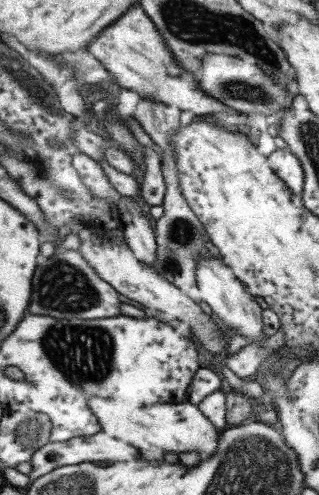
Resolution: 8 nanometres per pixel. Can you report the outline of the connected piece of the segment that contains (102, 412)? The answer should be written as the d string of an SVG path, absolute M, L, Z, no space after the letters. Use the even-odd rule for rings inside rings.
M91 396L87 405L101 424L101 430L116 440L131 444L141 451L144 459L164 461L164 452L196 451L202 459L211 457L219 447L219 430L189 402L180 404L151 404L130 407L120 401L101 396Z

